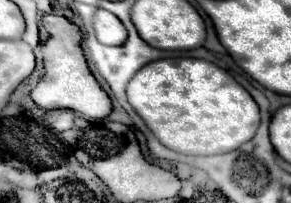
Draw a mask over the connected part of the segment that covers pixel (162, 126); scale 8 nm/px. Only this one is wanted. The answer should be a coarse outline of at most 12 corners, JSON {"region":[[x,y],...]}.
{"region":[[163,58],[127,98],[179,154],[233,152],[259,106],[227,70]]}

